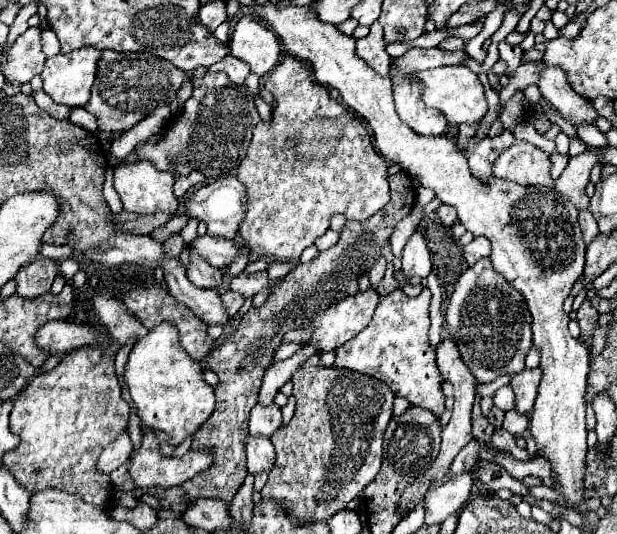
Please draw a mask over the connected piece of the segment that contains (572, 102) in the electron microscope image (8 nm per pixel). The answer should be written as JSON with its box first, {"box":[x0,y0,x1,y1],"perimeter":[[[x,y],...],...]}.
{"box":[539,67,599,127],"perimeter":[[[545,67],[541,71],[541,79],[539,79],[539,89],[541,95],[561,113],[561,117],[571,123],[573,127],[579,125],[593,125],[599,115],[593,109],[593,105],[587,105],[589,101],[579,97],[571,85],[567,83],[567,77],[563,75],[563,71],[559,71],[559,67]]]}

